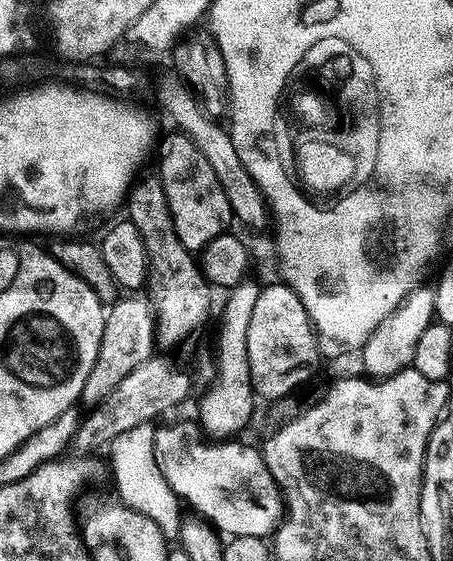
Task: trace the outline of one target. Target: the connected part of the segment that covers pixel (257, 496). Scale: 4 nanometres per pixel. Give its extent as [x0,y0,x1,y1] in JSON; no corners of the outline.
[152,419,286,538]

